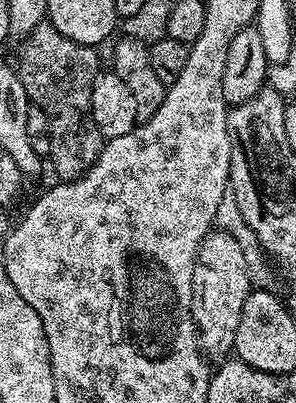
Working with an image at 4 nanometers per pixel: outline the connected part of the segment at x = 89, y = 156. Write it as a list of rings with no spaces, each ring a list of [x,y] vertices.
[[[43,21],[40,25],[36,25],[36,29],[32,29],[30,35],[25,36],[22,47],[22,52],[19,53],[18,59],[16,58],[16,70],[20,81],[24,85],[24,89],[28,93],[31,104],[38,107],[44,113],[44,117],[48,117],[48,133],[50,134],[50,153],[48,156],[48,163],[54,166],[54,171],[59,176],[57,177],[62,181],[69,181],[71,179],[78,179],[86,170],[92,166],[100,157],[102,152],[102,145],[104,136],[99,120],[94,118],[92,113],[92,93],[94,92],[94,83],[100,78],[100,71],[98,71],[98,51],[88,45],[80,45],[80,41],[72,41],[72,37],[64,37],[64,33],[60,33],[60,29],[56,29],[49,21]]]

